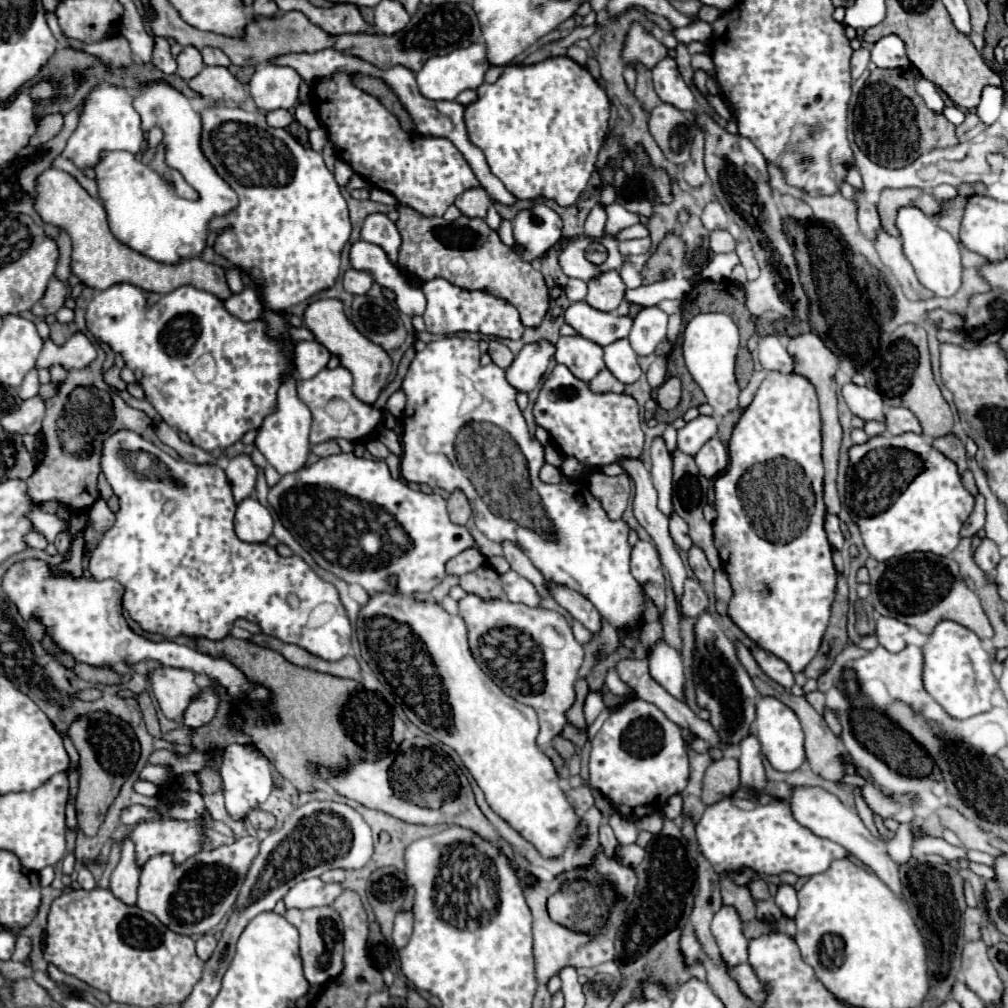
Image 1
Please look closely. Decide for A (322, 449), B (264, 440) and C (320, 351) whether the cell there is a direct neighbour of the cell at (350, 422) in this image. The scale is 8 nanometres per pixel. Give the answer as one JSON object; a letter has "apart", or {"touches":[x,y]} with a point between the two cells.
{"A":{"touches":[323,441]},"B":{"touches":[307,408]},"C":{"touches":[312,376]}}

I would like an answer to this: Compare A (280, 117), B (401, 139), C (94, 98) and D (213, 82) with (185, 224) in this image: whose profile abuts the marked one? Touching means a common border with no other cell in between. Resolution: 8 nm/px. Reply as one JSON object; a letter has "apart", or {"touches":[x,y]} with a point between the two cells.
{"A":"apart","B":"apart","C":{"touches":[115,150]},"D":{"touches":[204,97]}}

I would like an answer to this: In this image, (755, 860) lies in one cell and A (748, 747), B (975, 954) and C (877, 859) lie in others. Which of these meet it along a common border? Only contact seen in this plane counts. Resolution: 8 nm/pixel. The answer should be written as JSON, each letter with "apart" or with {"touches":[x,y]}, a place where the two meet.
{"A":{"touches":[751,789]},"B":"apart","C":{"touches":[812,831]}}

